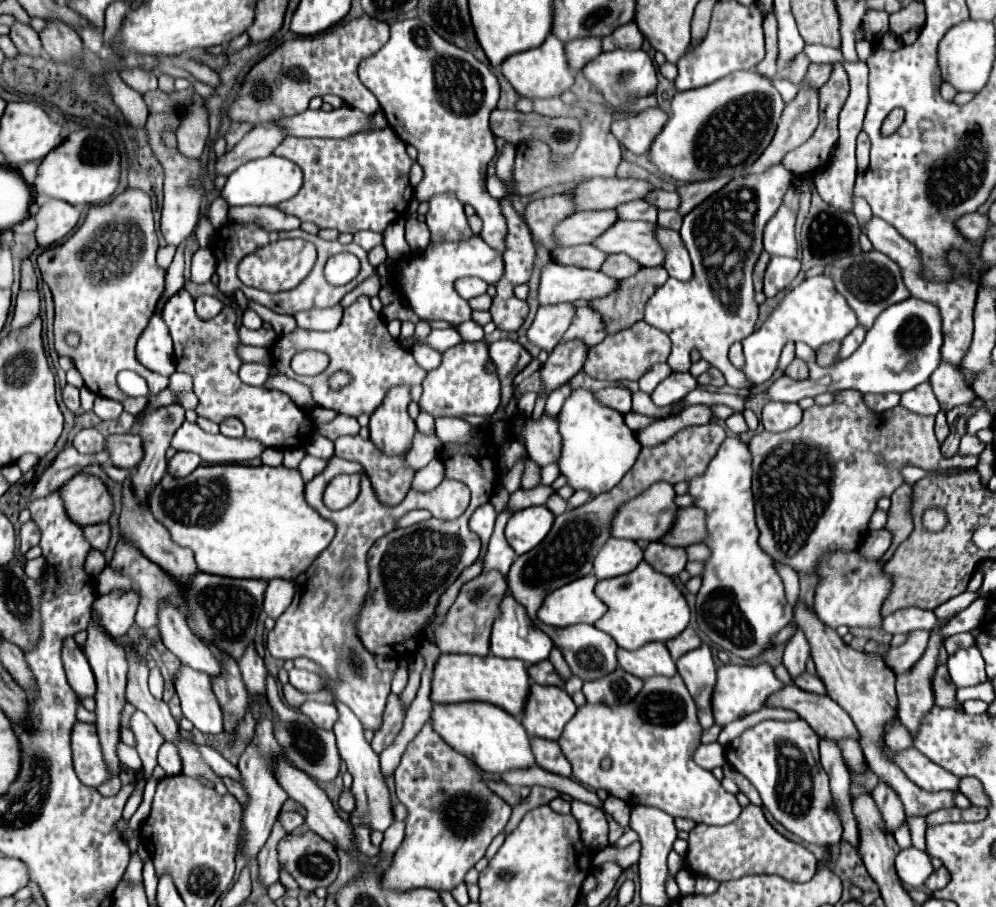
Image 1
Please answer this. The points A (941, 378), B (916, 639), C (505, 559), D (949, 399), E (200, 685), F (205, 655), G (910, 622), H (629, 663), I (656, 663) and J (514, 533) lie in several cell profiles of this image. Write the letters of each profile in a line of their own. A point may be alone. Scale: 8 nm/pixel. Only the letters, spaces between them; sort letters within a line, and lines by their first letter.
A D
B
C
E
F
G
H I
J

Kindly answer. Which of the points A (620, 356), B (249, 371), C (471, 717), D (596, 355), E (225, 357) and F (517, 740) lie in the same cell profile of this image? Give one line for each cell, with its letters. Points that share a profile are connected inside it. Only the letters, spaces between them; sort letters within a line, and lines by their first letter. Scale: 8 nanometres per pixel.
A D
B
C F
E

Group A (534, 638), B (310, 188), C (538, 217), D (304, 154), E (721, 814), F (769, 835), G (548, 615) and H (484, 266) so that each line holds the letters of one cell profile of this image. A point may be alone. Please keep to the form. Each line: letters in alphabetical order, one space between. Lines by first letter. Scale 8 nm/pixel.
A
B D
C
E
F
G
H

